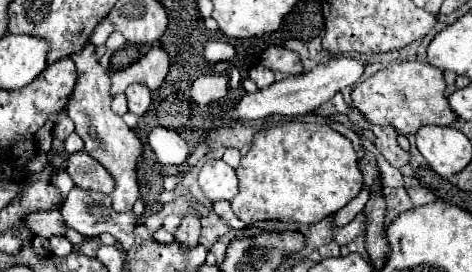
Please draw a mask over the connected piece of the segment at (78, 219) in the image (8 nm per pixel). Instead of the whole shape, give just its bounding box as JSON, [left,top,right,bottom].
[61,188,135,250]

